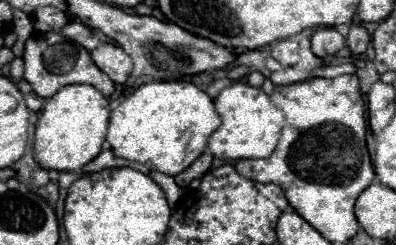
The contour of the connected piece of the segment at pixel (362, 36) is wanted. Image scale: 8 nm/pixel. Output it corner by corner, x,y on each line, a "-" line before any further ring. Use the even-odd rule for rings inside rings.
352,26
348,36
346,36
346,44
348,44
352,54
362,54
370,46
368,30
364,26

